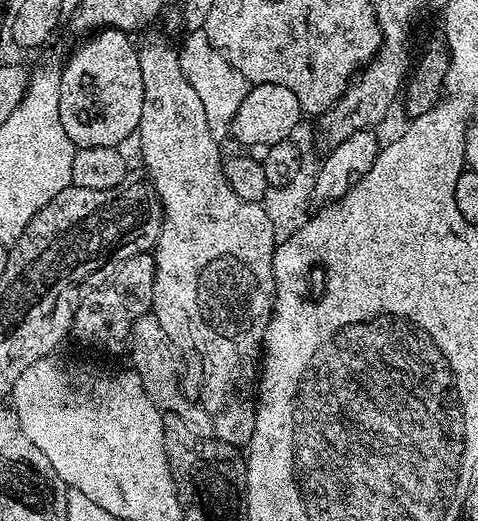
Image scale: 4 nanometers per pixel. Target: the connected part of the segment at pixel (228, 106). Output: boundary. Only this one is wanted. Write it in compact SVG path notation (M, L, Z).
M205 29L191 30L185 35L182 46L178 50L180 68L184 76L188 76L188 84L196 88L196 93L200 96L200 104L204 104L204 116L208 120L208 132L219 140L231 137L230 125L234 123L236 112L240 112L240 104L244 104L244 96L248 89L246 77L228 60L223 54L218 53L218 49L208 40Z

